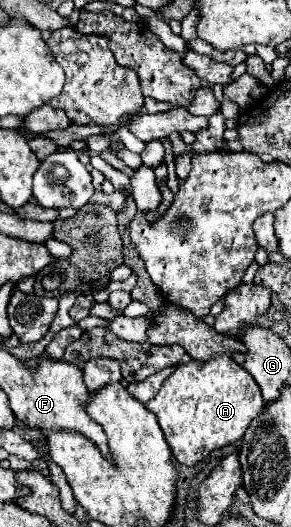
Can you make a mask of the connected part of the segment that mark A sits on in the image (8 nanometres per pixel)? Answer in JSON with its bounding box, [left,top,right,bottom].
[146,354,264,466]

